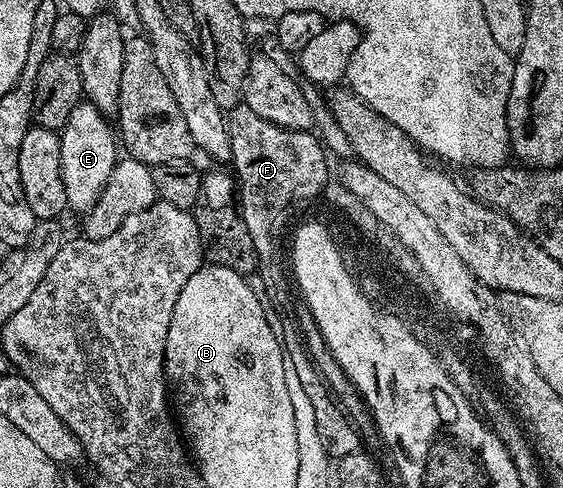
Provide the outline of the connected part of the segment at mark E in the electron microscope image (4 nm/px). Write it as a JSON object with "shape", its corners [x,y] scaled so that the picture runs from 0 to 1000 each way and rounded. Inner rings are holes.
{"shape":[[[147,203],[130,219],[119,254],[105,273],[105,291],[108,293],[108,367],[115,375],[121,430],[135,428],[140,441],[153,441],[165,424],[165,416],[172,416],[187,375],[194,375],[194,359],[201,359],[201,342],[208,328],[206,266],[171,215]]]}

